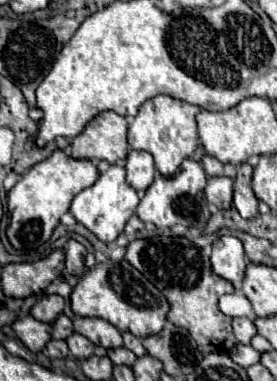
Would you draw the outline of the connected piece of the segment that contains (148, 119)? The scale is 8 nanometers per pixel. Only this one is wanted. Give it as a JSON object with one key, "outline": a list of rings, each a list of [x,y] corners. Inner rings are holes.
{"outline":[[[158,94],[146,100],[138,114],[128,124],[128,144],[134,150],[146,150],[154,156],[154,164],[162,176],[172,176],[184,158],[190,158],[198,146],[198,130],[194,116],[200,112],[198,106]]]}

